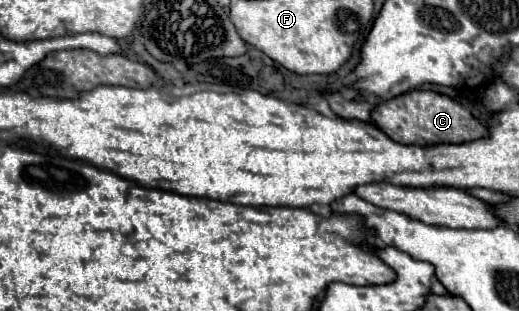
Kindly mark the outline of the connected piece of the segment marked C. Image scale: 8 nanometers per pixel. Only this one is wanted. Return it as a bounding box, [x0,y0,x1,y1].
[373,90,489,146]

